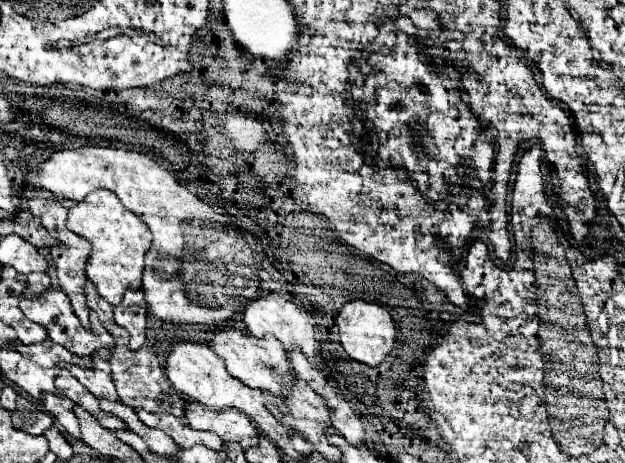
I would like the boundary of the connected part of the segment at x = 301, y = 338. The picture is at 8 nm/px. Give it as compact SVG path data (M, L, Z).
M264 294L264 296L258 296L254 298L252 302L244 304L240 308L240 316L242 316L242 322L246 324L246 330L254 336L264 336L264 334L272 334L274 338L278 338L284 348L292 348L292 344L308 344L308 342L314 342L314 332L312 332L312 316L304 310L304 308L298 308L294 306L292 302L280 298L278 294Z

